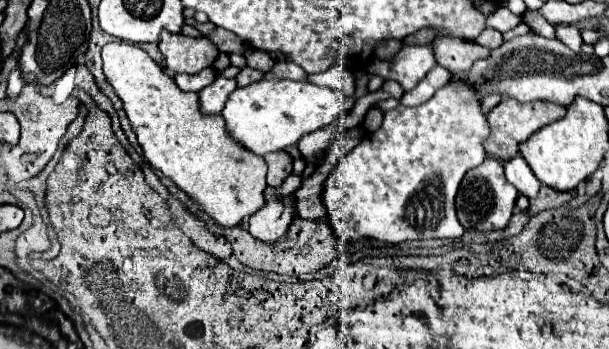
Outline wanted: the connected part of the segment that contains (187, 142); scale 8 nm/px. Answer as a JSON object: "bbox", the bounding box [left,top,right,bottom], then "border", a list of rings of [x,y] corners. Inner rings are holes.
{"bbox":[102,40,266,226],"border":[[[114,40],[102,48],[102,70],[122,100],[130,126],[148,164],[174,180],[220,226],[238,226],[264,204],[266,162],[258,154],[236,146],[224,130],[222,114],[204,114],[196,92],[182,92],[142,48]]]}

